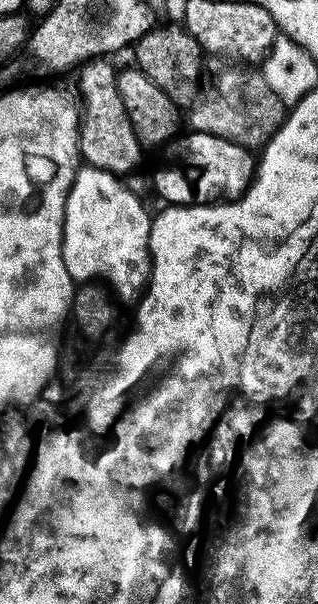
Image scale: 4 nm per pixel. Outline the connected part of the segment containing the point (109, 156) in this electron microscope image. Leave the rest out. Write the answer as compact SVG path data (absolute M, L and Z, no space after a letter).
M107 58L91 59L78 69L80 92L78 95L81 97L79 150L82 159L90 167L124 174L123 172L131 172L138 166L139 159L145 155L145 149L133 130L133 122L129 122L125 102L121 102L117 68L114 68L111 62Z

